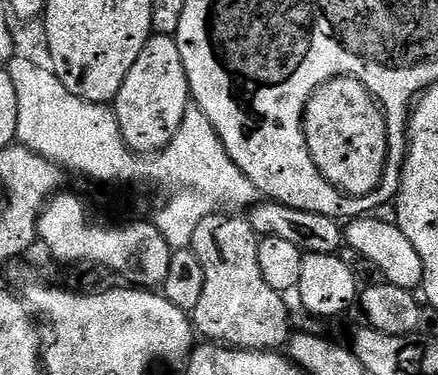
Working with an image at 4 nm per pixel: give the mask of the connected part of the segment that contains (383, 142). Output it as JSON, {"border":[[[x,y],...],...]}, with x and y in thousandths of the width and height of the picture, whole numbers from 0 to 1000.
{"border":[[[767,203],[703,267],[694,296],[694,365],[717,443],[788,523],[833,523],[877,480],[886,419],[881,315],[826,219]]]}

